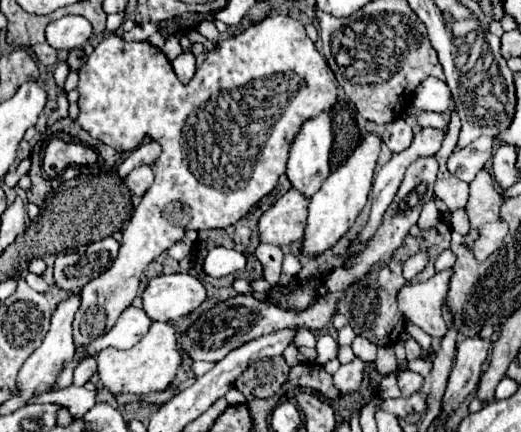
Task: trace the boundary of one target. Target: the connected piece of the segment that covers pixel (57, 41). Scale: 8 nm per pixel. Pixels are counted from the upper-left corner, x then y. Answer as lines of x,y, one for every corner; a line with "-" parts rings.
63,16
47,26
47,42
57,50
81,48
91,36
91,24
83,16

